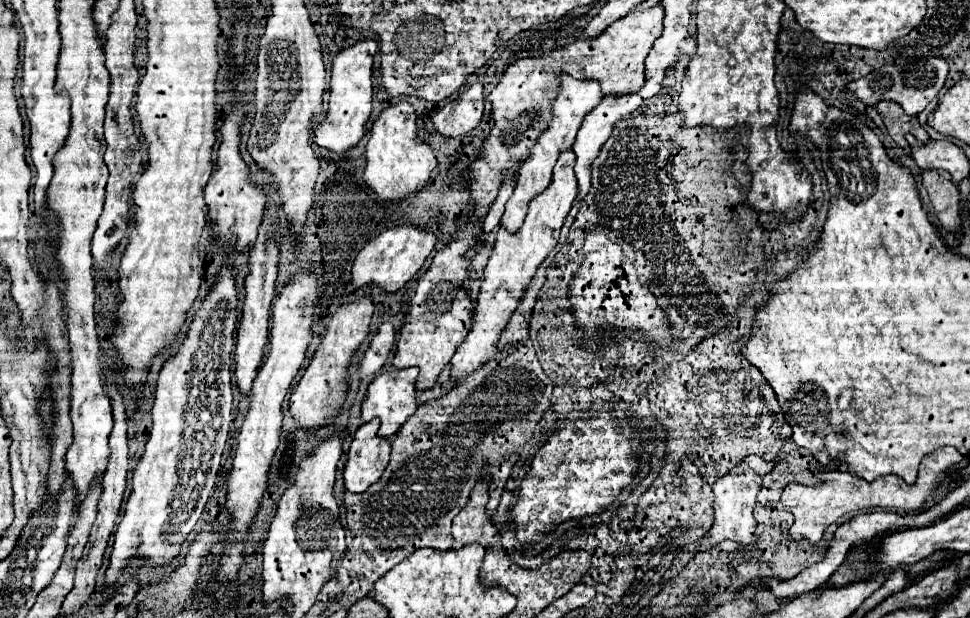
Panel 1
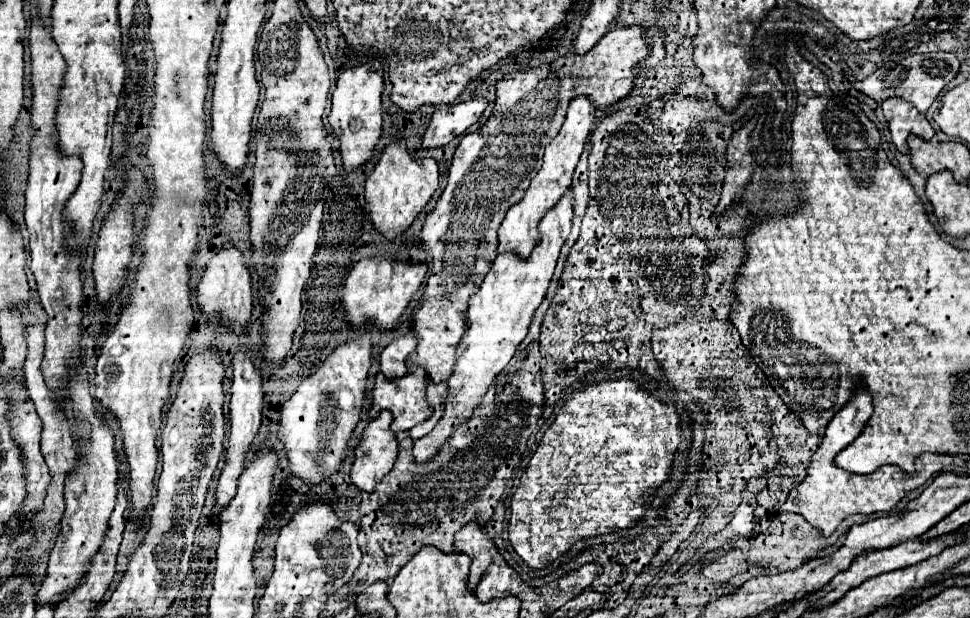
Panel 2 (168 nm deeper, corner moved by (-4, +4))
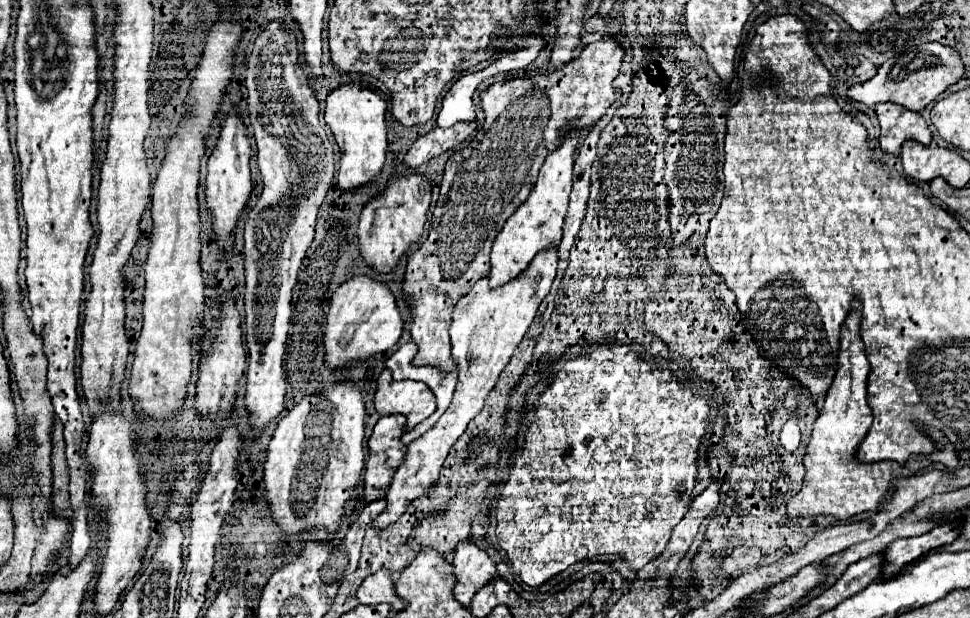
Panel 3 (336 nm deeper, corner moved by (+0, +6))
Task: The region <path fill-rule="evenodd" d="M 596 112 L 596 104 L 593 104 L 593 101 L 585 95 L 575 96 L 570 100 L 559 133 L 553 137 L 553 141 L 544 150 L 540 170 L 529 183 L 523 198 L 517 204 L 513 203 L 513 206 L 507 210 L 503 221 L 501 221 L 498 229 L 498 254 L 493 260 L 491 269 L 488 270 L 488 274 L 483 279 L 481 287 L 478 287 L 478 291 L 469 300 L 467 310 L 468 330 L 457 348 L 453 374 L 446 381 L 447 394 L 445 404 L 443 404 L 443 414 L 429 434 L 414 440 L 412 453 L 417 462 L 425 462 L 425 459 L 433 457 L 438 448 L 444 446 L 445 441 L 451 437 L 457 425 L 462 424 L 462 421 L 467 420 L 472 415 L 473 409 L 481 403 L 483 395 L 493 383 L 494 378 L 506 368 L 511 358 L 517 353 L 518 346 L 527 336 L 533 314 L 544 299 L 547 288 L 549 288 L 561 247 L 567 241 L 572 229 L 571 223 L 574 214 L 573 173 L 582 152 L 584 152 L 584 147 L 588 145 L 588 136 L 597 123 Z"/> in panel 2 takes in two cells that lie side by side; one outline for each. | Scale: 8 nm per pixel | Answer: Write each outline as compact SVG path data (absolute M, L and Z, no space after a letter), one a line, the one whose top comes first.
M575 96L570 100L563 125L544 150L542 165L537 175L529 183L523 198L513 203L498 229L498 251L513 251L523 258L529 257L540 238L538 225L542 216L561 199L568 188L572 187L573 173L584 147L588 145L588 136L596 125L596 104L587 96Z
M570 187L542 216L538 225L540 238L529 257L523 258L513 251L498 251L481 287L478 287L478 291L469 300L468 330L457 348L453 374L446 381L447 394L443 414L429 434L414 440L412 453L417 462L425 462L425 459L437 453L438 448L444 446L457 425L472 415L473 409L481 403L494 378L517 353L518 346L527 336L534 312L547 293L561 247L571 232L573 202L574 192L573 187Z

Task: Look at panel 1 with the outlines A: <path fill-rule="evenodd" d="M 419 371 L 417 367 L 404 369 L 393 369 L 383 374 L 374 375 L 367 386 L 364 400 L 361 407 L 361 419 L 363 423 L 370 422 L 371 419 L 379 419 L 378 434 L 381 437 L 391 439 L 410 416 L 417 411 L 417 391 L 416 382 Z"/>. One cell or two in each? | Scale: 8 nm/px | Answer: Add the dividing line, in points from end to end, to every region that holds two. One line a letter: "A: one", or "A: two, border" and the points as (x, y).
A: one

